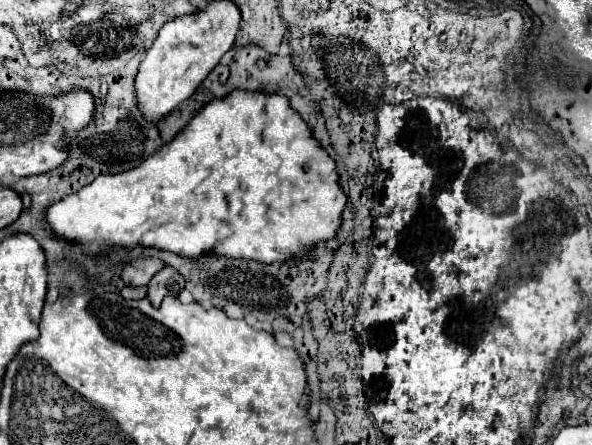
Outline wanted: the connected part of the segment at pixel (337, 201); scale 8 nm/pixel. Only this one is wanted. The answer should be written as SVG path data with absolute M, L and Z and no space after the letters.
M234 90L224 98L210 100L170 142L136 168L98 176L92 184L50 204L42 222L56 236L78 244L90 258L104 258L114 248L146 246L184 258L210 254L272 264L306 256L314 244L334 240L346 202L334 158L320 146L302 116L290 108L290 100L282 94Z

